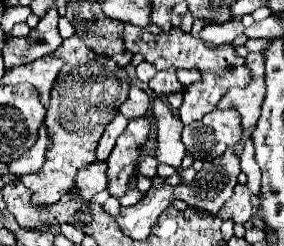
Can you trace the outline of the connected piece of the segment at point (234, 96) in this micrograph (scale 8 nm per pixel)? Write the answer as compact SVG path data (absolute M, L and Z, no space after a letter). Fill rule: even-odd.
M249 53L247 65L253 67L253 81L245 89L229 89L221 101L217 103L217 109L235 109L241 117L241 127L245 131L253 129L257 125L261 103L265 99L265 57L263 53Z

